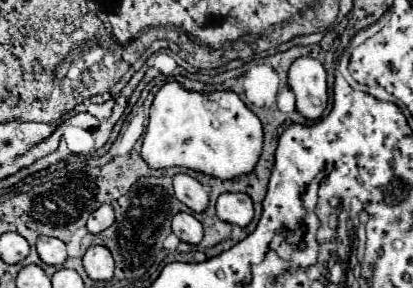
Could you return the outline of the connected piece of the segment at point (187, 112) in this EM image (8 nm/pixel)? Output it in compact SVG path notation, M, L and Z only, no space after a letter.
M166 82L156 92L140 152L152 168L184 166L227 180L252 172L260 152L260 120L236 92L220 90L202 94L184 88L180 82Z

